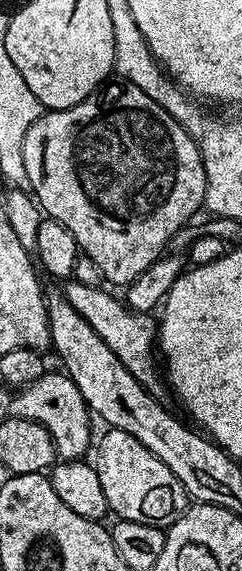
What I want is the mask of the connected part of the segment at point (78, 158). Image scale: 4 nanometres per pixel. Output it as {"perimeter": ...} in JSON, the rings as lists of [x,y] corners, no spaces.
{"perimeter":[[[109,82],[100,90],[93,93],[83,102],[79,102],[70,108],[58,108],[56,110],[46,111],[27,130],[27,138],[23,138],[23,166],[27,166],[27,178],[31,178],[31,192],[38,204],[41,205],[41,211],[48,219],[59,222],[71,230],[75,238],[78,249],[110,280],[113,284],[122,284],[128,286],[133,280],[143,274],[156,260],[166,255],[169,239],[192,218],[198,211],[202,211],[205,202],[205,171],[201,155],[197,149],[196,142],[187,134],[187,130],[155,98],[147,98],[143,90],[134,84],[124,82]]]}

